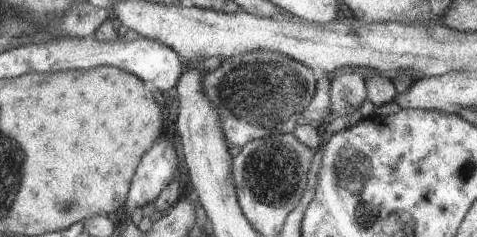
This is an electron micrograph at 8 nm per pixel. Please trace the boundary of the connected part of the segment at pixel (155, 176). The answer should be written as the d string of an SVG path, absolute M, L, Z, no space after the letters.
M162 139L162 142L154 143L137 170L137 176L130 187L128 201L123 208L126 217L130 216L138 207L143 208L150 202L154 202L162 191L178 178L178 153L172 141Z

